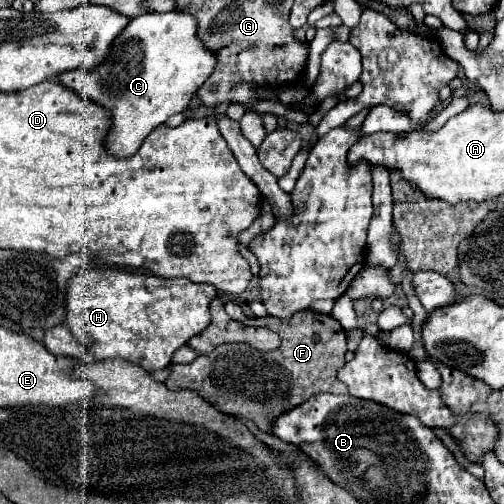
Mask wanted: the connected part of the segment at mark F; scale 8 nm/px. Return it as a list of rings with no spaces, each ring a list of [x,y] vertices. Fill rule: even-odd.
[[[235,301],[225,303],[227,313],[255,327],[267,327],[281,335],[283,343],[275,351],[257,351],[249,345],[219,345],[207,355],[199,355],[187,365],[173,365],[165,385],[167,389],[191,389],[205,401],[215,405],[227,415],[239,415],[257,423],[261,431],[269,433],[269,423],[281,413],[301,405],[315,393],[347,393],[347,387],[337,379],[337,371],[345,365],[347,341],[345,331],[331,315],[323,315],[311,309],[295,313],[291,319],[277,317],[247,317]]]

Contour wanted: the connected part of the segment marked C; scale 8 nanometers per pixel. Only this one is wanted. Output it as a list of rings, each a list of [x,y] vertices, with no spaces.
[[[179,11],[145,13],[133,17],[127,29],[115,37],[115,43],[111,43],[111,53],[105,57],[103,65],[97,65],[95,69],[71,69],[71,73],[63,73],[63,77],[57,79],[63,87],[73,89],[83,101],[93,101],[111,113],[111,129],[105,137],[107,153],[113,157],[131,157],[155,127],[163,125],[171,115],[183,113],[189,107],[193,93],[213,73],[215,61],[215,55],[209,53],[199,41],[197,21],[191,15]]]

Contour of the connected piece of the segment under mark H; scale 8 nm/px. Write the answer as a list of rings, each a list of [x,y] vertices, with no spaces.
[[[91,267],[73,276],[67,293],[67,325],[75,337],[89,345],[95,359],[121,357],[125,361],[141,365],[145,371],[163,369],[171,363],[171,355],[185,345],[193,335],[201,333],[209,323],[209,303],[215,299],[217,289],[213,285],[193,283],[185,277],[163,279],[155,275],[129,273],[119,268]]]

